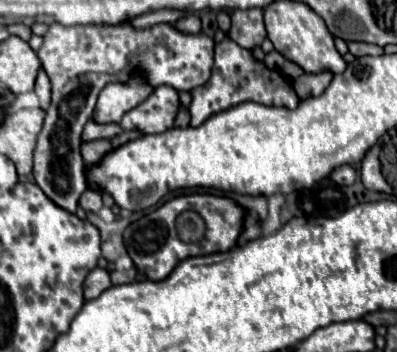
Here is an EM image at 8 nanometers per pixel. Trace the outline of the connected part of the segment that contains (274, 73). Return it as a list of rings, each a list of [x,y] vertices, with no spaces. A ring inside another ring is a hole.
[[[224,38],[220,44],[216,44],[214,68],[212,68],[210,80],[204,86],[194,88],[190,94],[192,94],[190,126],[200,126],[208,116],[222,112],[230,106],[236,106],[240,102],[248,102],[248,100],[258,102],[258,104],[286,106],[286,108],[296,108],[300,104],[300,98],[296,96],[292,84],[278,70],[270,70],[264,62],[256,60],[250,50],[240,48],[230,38]],[[266,88],[268,88],[268,92],[266,92]]]

